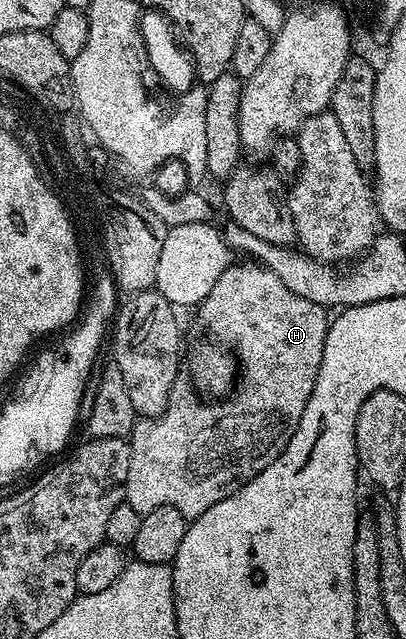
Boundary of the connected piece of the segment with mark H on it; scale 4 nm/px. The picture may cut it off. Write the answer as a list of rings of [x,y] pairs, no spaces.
[[[234,263],[223,271],[197,309],[204,327],[215,336],[212,338],[230,350],[237,362],[235,388],[222,399],[204,399],[190,380],[180,375],[173,383],[163,414],[136,420],[129,438],[129,479],[123,484],[125,503],[133,511],[144,514],[153,511],[153,507],[168,505],[177,507],[188,519],[205,515],[213,503],[229,499],[253,475],[265,471],[285,451],[289,439],[293,439],[293,431],[297,431],[297,423],[301,423],[301,411],[305,411],[305,403],[313,395],[313,383],[319,381],[317,371],[325,351],[329,313],[317,303],[289,291],[266,266],[249,264]]]

